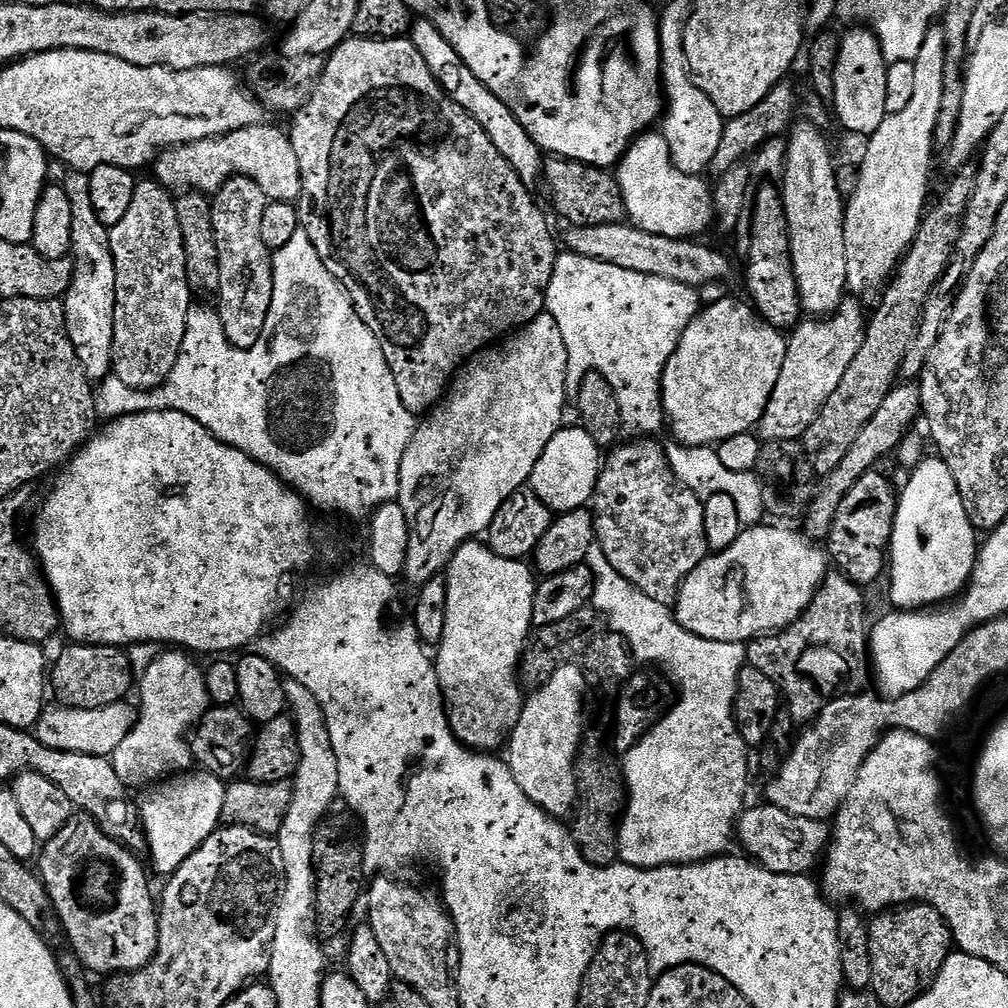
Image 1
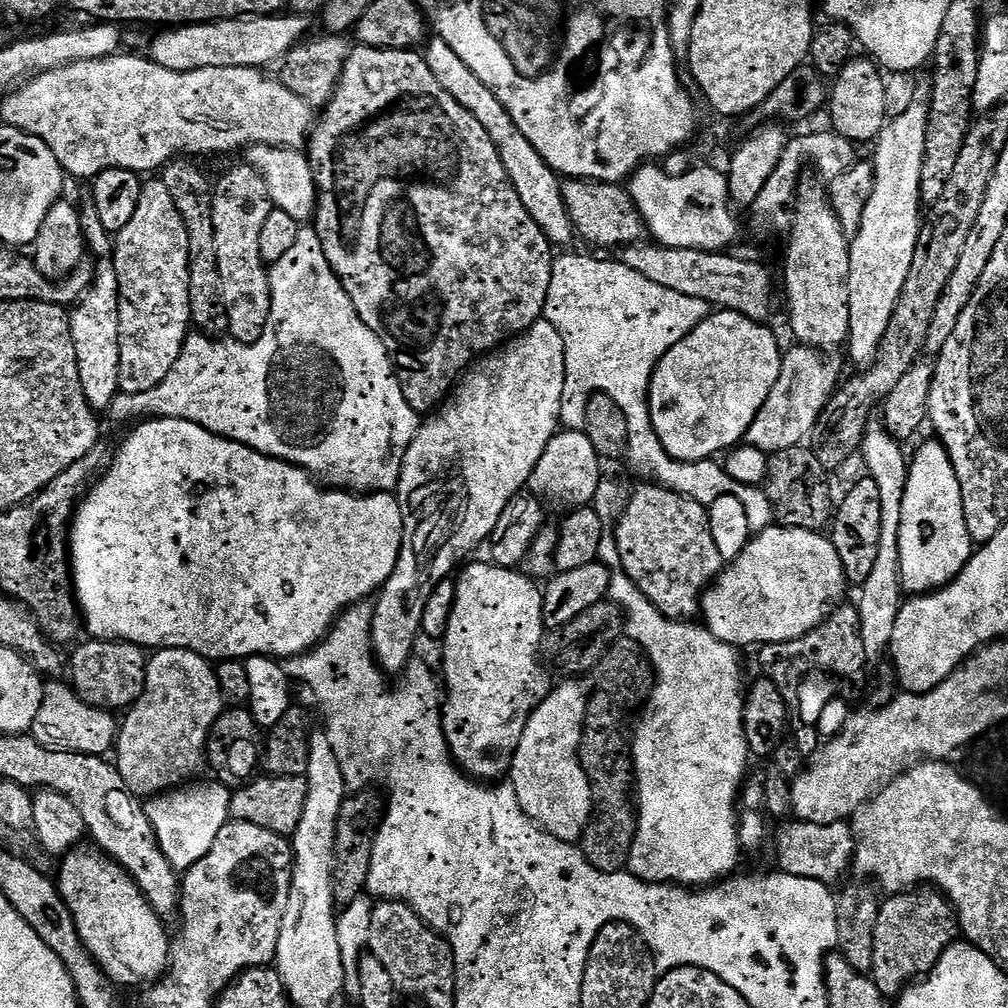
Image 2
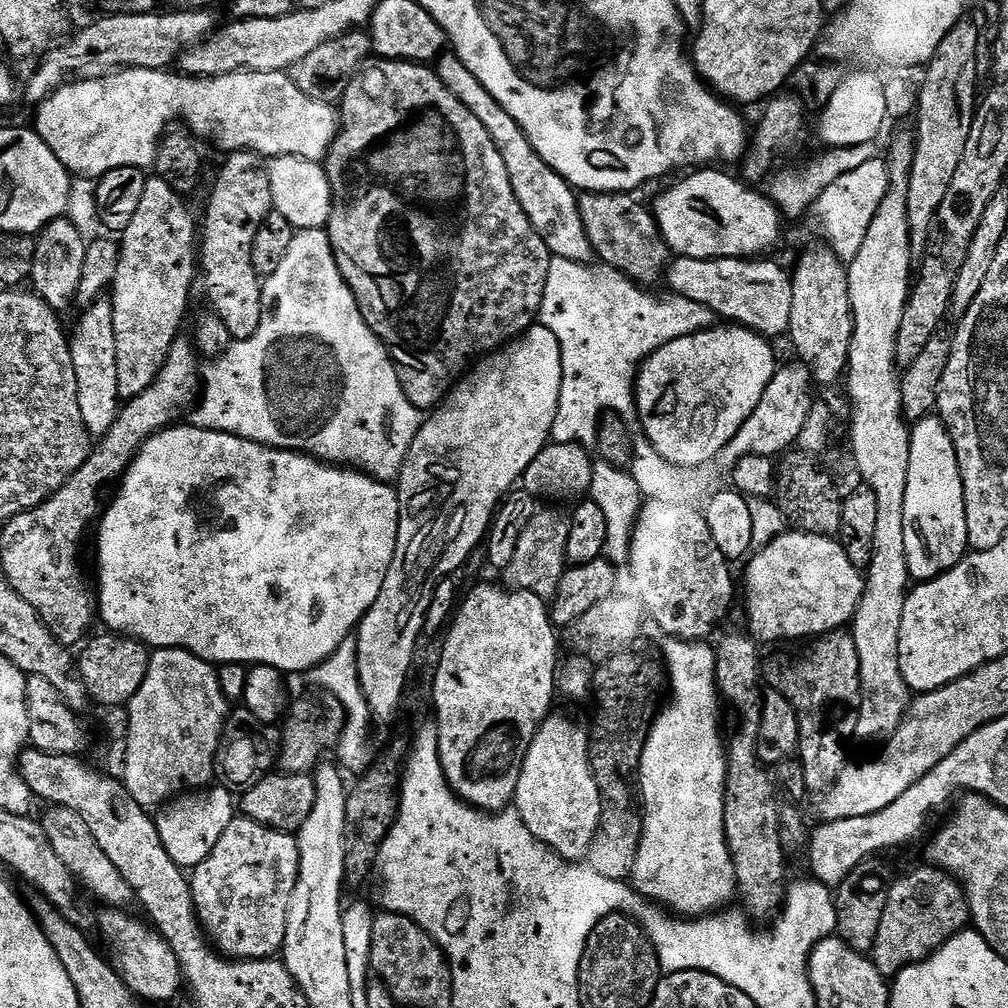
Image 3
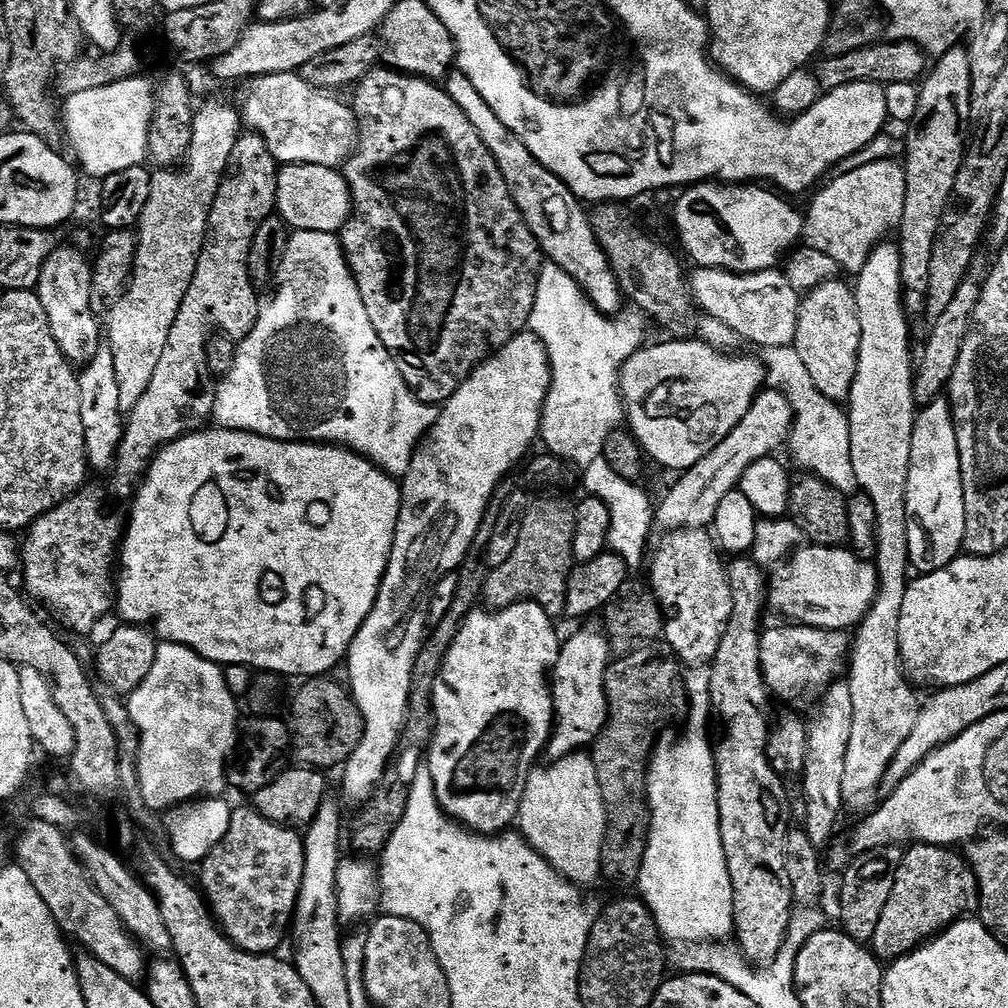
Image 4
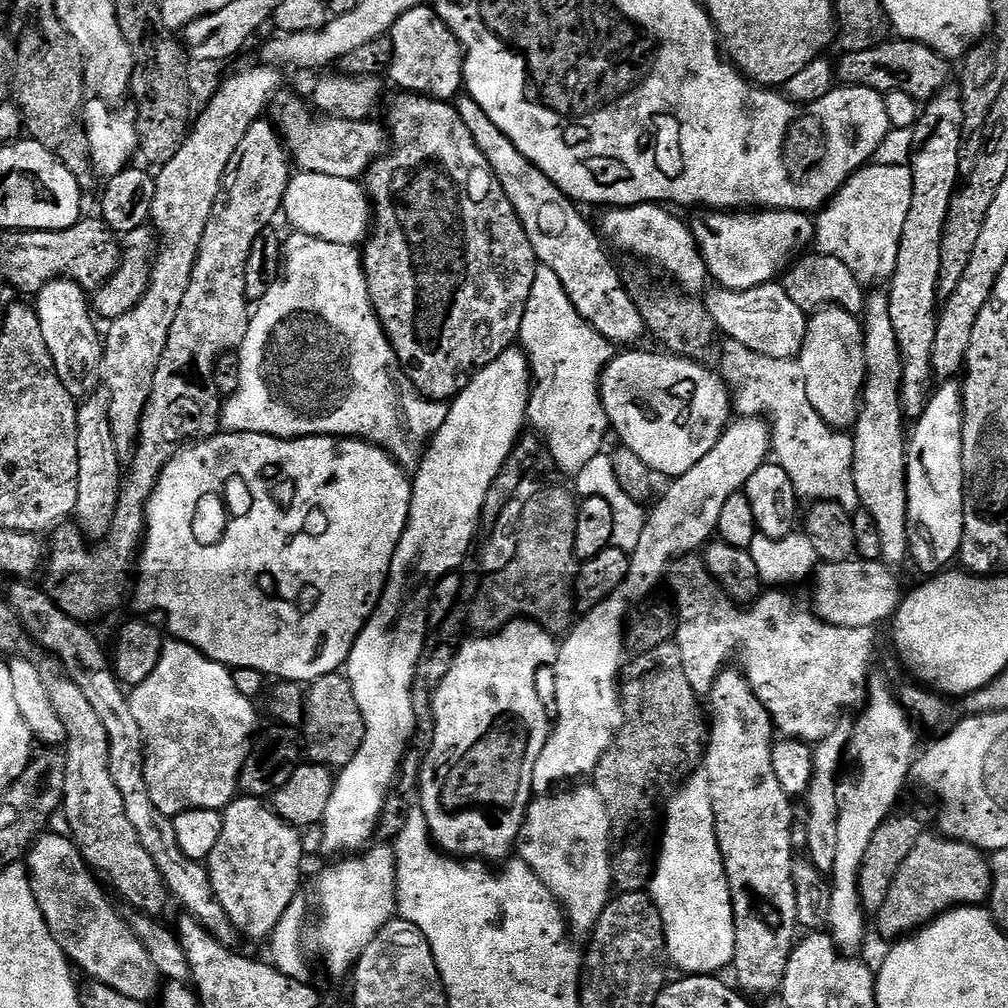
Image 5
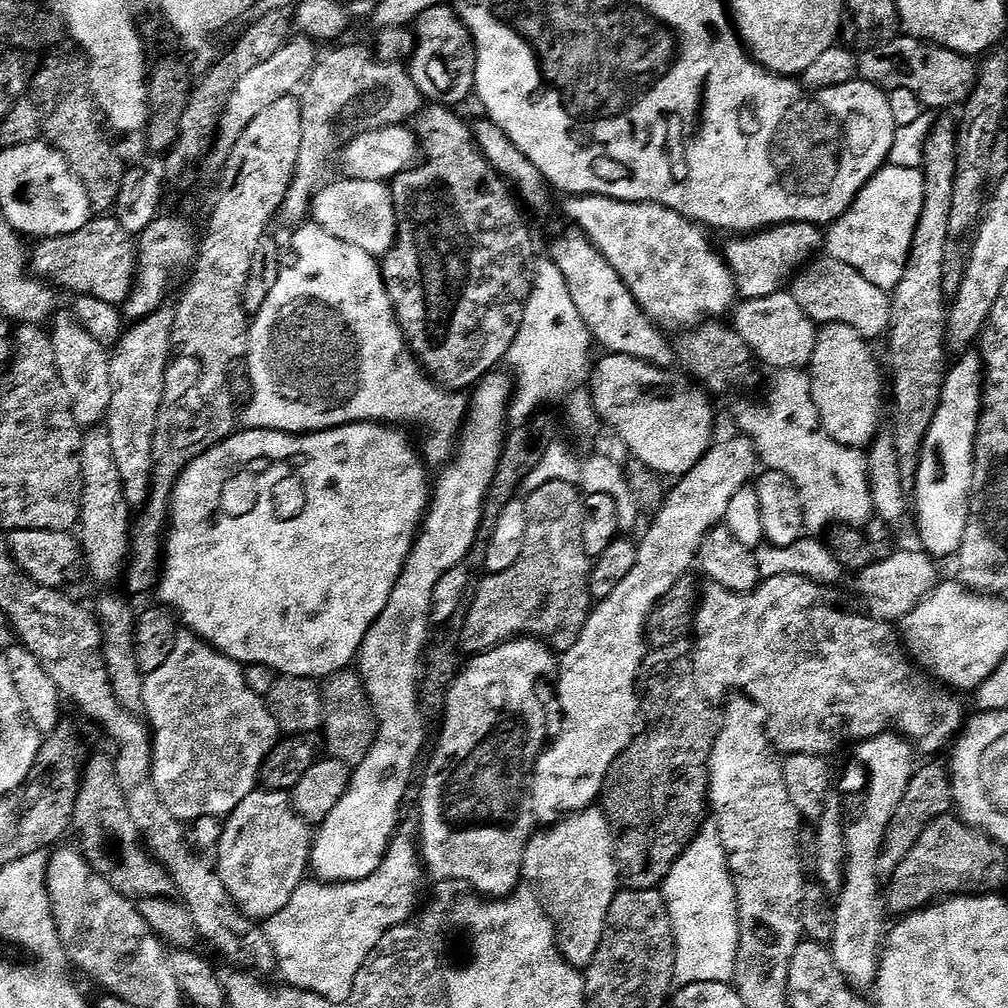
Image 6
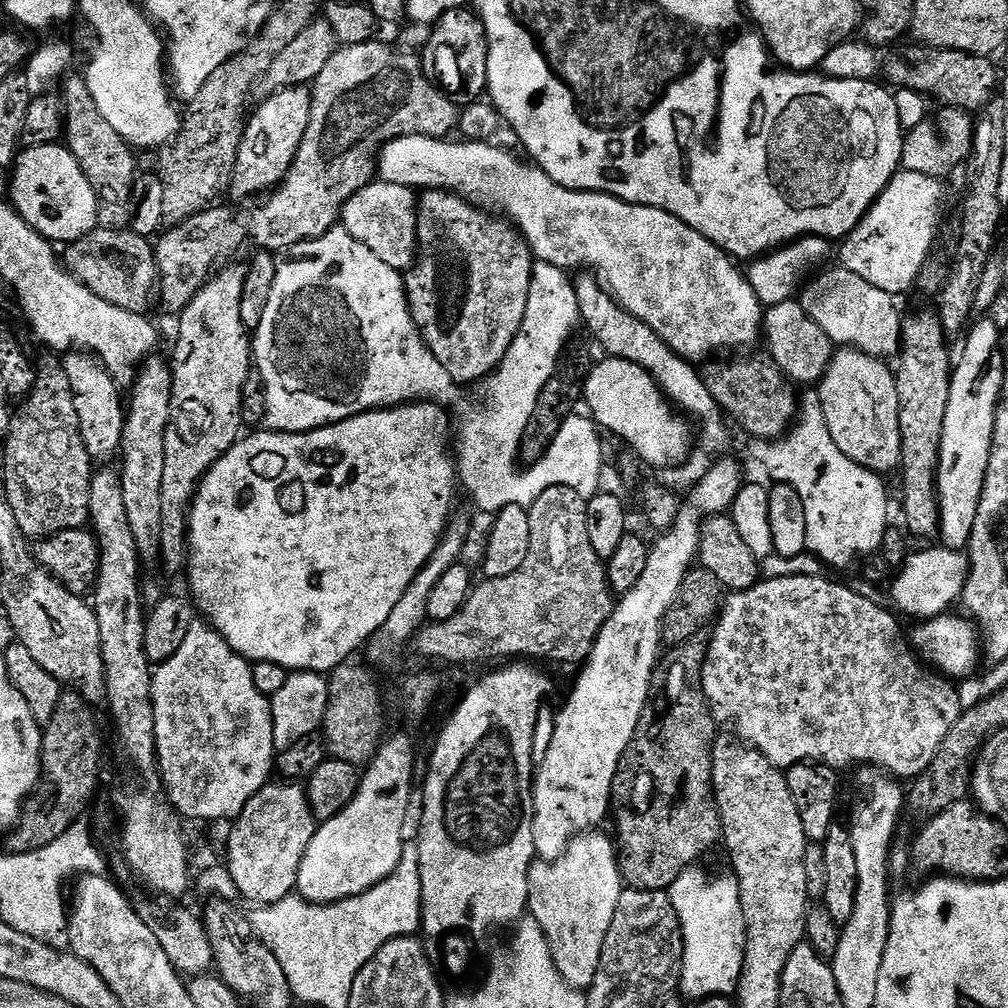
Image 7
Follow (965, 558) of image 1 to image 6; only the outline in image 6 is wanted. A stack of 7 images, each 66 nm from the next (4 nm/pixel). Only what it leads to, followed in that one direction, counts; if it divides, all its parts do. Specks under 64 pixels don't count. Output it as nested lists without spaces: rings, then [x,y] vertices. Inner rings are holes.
[[[969,350],[959,357],[960,360],[951,365],[948,370],[948,376],[944,379],[942,386],[942,398],[938,410],[934,414],[934,422],[930,422],[930,430],[924,439],[924,445],[920,451],[920,465],[916,467],[916,475],[914,477],[914,485],[916,484],[916,528],[920,531],[919,547],[927,552],[929,556],[937,561],[943,562],[947,556],[955,557],[962,546],[962,534],[966,534],[966,526],[968,525],[968,501],[972,490],[972,479],[976,476],[976,431],[980,425],[980,410],[982,407],[982,385],[984,382],[984,366],[975,351]]]

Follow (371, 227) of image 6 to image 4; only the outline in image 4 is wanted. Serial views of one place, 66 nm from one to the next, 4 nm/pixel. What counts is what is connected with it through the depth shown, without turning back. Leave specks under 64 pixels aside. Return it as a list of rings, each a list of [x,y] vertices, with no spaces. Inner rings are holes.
[[[286,164],[279,169],[276,206],[289,229],[302,232],[339,233],[354,212],[343,175],[334,168],[309,164]]]

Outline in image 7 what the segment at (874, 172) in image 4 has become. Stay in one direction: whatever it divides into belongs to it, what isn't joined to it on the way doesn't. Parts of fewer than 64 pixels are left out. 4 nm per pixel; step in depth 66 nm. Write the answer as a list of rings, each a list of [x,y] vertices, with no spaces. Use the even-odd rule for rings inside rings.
[[[900,170],[892,176],[878,199],[864,213],[863,219],[841,241],[839,265],[852,274],[863,278],[884,293],[899,296],[917,283],[920,271],[927,263],[927,254],[932,246],[938,224],[938,210],[944,196],[944,184],[928,174]]]

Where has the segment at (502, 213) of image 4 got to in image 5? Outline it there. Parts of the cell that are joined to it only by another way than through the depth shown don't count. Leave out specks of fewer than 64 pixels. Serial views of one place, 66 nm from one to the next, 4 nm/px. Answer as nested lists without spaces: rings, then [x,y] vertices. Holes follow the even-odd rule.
[[[400,94],[388,112],[386,128],[390,133],[391,143],[392,140],[396,143],[396,149],[393,152],[391,149],[380,159],[375,160],[366,173],[366,189],[371,197],[371,203],[374,205],[375,220],[371,225],[370,235],[362,248],[364,273],[368,279],[372,304],[375,305],[376,314],[379,316],[381,324],[384,325],[384,332],[387,333],[393,350],[398,354],[400,363],[407,368],[409,378],[416,384],[416,389],[430,400],[448,402],[472,381],[474,374],[478,374],[486,366],[490,366],[490,362],[494,362],[494,358],[498,358],[498,354],[502,354],[507,348],[513,347],[517,343],[522,318],[526,314],[526,306],[530,302],[530,290],[534,286],[536,277],[538,267],[536,251],[510,198],[506,198],[506,190],[502,190],[490,162],[486,162],[486,154],[482,154],[482,150],[478,150],[478,142],[474,142],[470,130],[466,130],[466,122],[462,122],[462,118],[451,103],[443,100],[431,100],[429,96]]]

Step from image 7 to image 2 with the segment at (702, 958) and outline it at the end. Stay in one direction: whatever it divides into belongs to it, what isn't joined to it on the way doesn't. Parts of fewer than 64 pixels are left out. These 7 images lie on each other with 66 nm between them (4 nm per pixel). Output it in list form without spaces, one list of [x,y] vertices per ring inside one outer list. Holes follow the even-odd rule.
[[[616,570],[611,573],[607,599],[620,609],[627,639],[633,640],[635,644],[643,648],[644,655],[648,657],[649,665],[655,679],[658,681],[650,696],[650,704],[652,700],[653,708],[652,713],[648,716],[648,724],[642,725],[637,732],[635,729],[634,743],[631,745],[634,784],[638,789],[638,815],[636,818],[636,837],[628,855],[627,871],[640,880],[646,881],[647,884],[711,886],[725,878],[731,877],[737,871],[736,863],[739,862],[740,855],[742,855],[736,799],[740,796],[740,787],[743,786],[744,775],[748,772],[750,753],[748,751],[748,743],[746,742],[746,734],[744,733],[744,696],[742,695],[742,684],[740,688],[741,653],[733,645],[714,638],[714,634],[710,634],[710,630],[699,623],[681,622],[666,618],[654,606],[654,602],[647,600],[642,594],[642,590],[638,590],[638,586],[634,586],[634,582],[623,570]]]

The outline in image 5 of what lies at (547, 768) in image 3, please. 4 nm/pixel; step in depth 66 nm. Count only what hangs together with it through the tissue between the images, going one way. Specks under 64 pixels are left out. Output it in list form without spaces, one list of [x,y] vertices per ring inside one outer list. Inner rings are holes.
[[[591,783],[552,795],[537,795],[528,805],[518,856],[559,900],[571,931],[588,934],[596,927],[614,892],[610,814],[602,794]]]

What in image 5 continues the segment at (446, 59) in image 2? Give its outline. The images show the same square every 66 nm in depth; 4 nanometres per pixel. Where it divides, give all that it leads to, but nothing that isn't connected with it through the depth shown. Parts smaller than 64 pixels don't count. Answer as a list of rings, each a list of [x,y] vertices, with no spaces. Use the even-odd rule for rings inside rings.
[[[461,95],[454,107],[462,122],[466,122],[466,130],[470,130],[474,142],[478,142],[478,150],[486,154],[486,162],[490,162],[502,190],[506,190],[506,198],[510,198],[534,246],[537,261],[558,274],[572,305],[588,324],[612,341],[613,345],[635,345],[632,344],[635,340],[646,336],[644,319],[628,293],[625,277],[620,277],[619,270],[612,265],[601,233],[597,229],[596,233],[574,201],[553,180],[546,178],[538,166],[531,164],[526,154],[522,154],[522,150],[518,150],[518,146],[514,146],[514,142],[510,142],[498,126],[494,126],[494,122],[490,122],[486,110],[482,110],[472,96]]]

